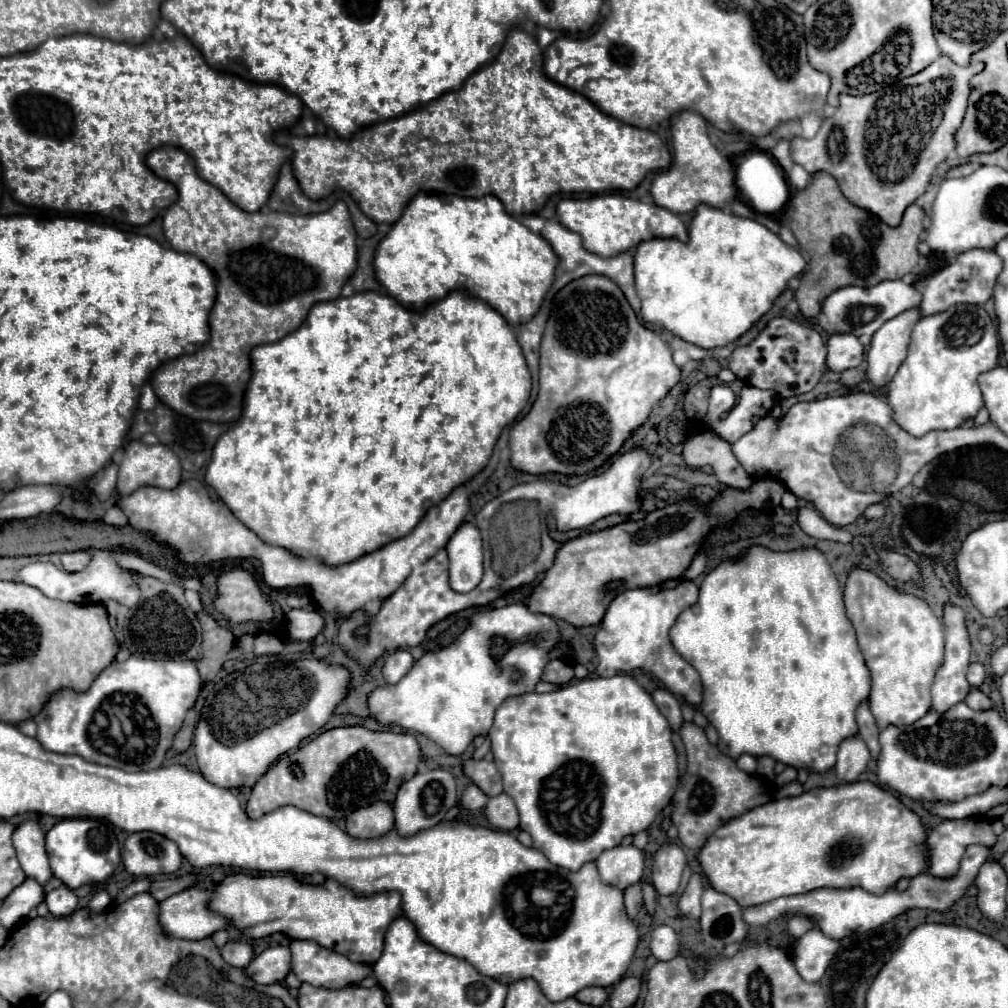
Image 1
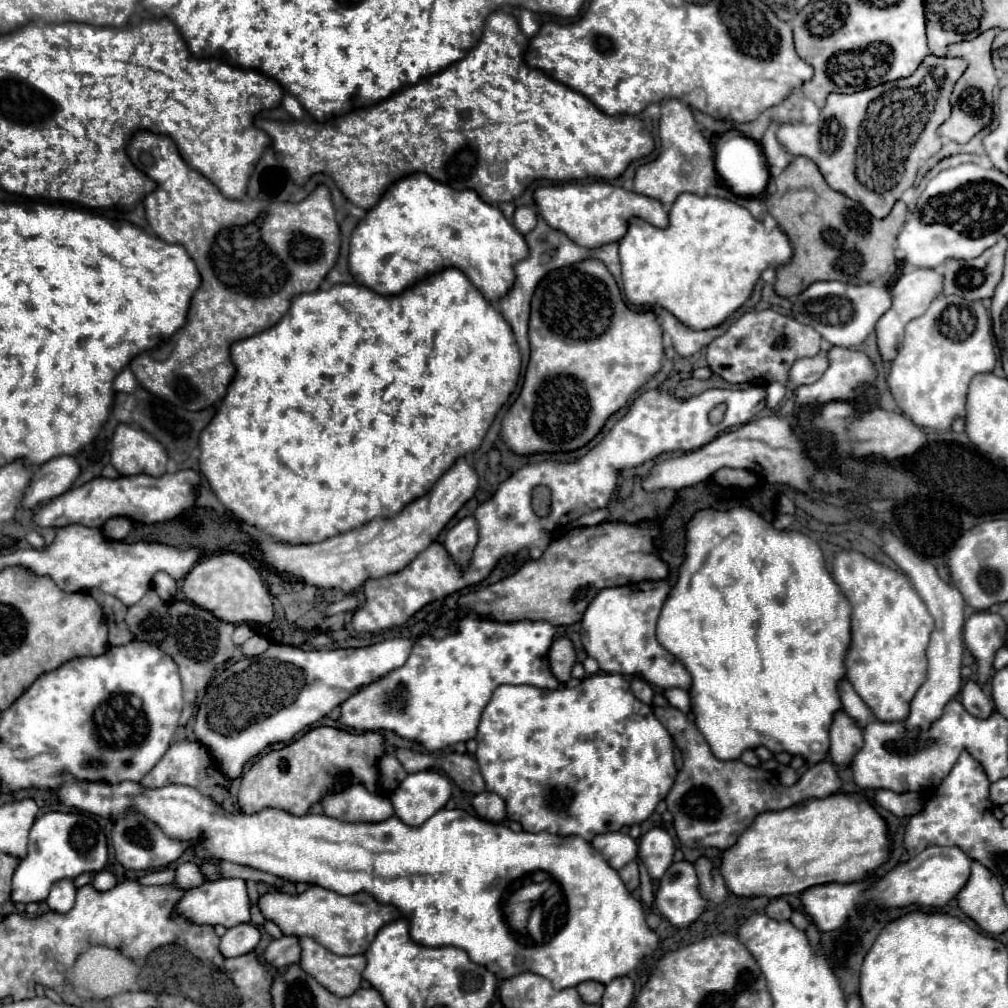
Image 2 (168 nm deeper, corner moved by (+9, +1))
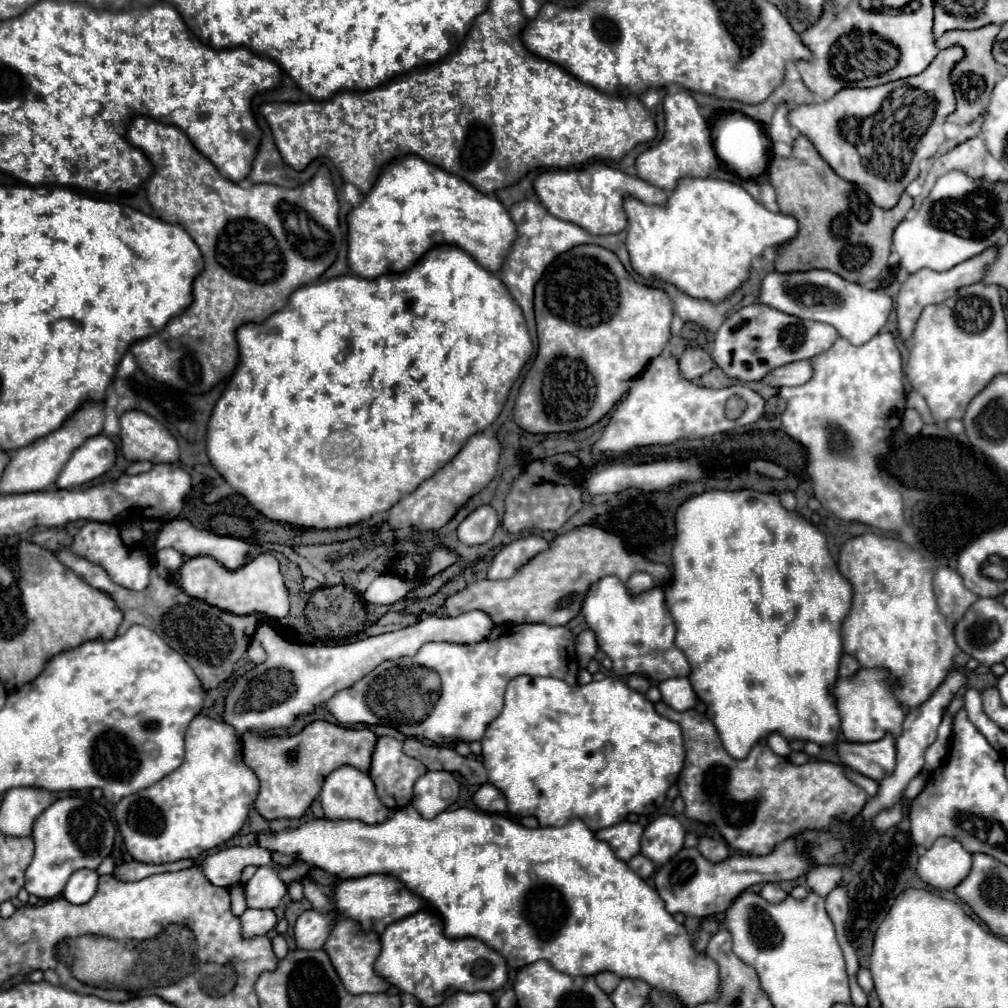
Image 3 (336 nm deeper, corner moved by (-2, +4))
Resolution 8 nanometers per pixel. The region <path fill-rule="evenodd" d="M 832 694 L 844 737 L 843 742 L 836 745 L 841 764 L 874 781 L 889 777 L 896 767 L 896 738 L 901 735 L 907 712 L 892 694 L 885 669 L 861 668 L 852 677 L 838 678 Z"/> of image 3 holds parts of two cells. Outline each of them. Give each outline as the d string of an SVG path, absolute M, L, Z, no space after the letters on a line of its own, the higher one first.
M863 669L845 679L838 678L832 688L836 708L841 719L843 739L855 743L878 741L886 733L899 737L907 715L906 709L896 701L891 685L887 683L885 669Z
M886 733L880 740L869 743L843 740L836 745L839 761L845 768L880 782L896 767L896 738Z

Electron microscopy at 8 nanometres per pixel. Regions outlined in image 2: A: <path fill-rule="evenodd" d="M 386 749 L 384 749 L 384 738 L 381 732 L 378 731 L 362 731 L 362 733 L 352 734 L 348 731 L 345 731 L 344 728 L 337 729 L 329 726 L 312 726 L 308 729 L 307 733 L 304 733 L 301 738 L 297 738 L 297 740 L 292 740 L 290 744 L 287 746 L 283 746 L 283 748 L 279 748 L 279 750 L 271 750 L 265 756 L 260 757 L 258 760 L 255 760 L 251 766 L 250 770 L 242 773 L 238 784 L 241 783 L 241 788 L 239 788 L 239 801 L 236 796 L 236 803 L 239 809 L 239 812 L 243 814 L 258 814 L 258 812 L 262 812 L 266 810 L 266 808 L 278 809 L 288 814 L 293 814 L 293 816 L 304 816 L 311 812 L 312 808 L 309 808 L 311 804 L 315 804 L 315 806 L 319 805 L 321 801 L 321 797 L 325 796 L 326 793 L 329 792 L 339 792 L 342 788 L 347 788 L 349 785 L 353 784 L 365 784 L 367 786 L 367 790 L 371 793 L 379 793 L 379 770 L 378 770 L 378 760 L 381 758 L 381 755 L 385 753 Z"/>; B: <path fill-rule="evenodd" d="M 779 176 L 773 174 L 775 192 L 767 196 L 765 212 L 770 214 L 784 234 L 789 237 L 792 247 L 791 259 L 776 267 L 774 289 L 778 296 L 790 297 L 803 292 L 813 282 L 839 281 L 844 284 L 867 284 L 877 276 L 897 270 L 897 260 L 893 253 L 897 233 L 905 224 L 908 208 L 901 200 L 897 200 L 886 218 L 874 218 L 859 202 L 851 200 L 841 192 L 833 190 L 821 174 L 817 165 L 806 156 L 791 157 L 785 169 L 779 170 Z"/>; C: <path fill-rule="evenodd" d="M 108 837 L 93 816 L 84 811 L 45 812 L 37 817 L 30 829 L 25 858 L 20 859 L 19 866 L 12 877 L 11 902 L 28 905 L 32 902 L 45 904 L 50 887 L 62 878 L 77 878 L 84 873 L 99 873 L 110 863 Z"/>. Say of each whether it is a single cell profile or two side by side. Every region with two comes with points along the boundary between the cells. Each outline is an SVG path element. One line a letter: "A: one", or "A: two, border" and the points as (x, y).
A: one
B: one
C: one

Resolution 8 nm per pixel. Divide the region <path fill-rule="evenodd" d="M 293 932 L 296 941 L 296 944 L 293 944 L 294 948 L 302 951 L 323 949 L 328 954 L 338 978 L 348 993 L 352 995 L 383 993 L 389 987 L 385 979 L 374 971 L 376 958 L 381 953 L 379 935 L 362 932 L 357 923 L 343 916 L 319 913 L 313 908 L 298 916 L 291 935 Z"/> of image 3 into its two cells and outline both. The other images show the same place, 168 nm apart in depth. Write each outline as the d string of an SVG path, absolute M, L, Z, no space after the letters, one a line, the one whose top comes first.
M313 908L301 913L291 930L291 935L294 932L296 941L293 947L302 951L323 949L324 942L329 937L333 918L334 914L319 913Z
M334 915L328 940L324 942L323 950L331 958L332 966L338 978L352 995L366 993L383 993L389 984L374 971L376 958L381 953L379 935L362 932L357 923L349 921L343 916Z

